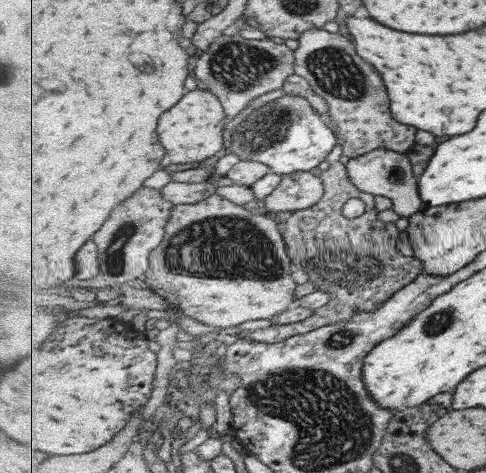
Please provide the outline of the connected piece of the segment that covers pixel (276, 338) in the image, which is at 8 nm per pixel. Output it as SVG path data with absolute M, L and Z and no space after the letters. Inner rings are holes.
M338 143L325 159L330 167L319 176L324 181L325 193L319 203L312 208L292 212L283 225L285 245L295 268L303 269L317 289L332 295L328 305L315 310L315 313L299 323L272 325L268 328L246 332L237 341L247 339L249 342L277 343L294 336L312 333L339 321L349 321L353 315L361 311L374 311L413 281L422 271L422 262L415 255L405 257L397 249L399 229L395 222L379 220L379 212L375 209L375 197L372 193L362 192L357 185L352 185L348 165L338 161L342 155L342 147ZM351 197L360 197L365 203L365 212L357 218L345 218L343 205Z

